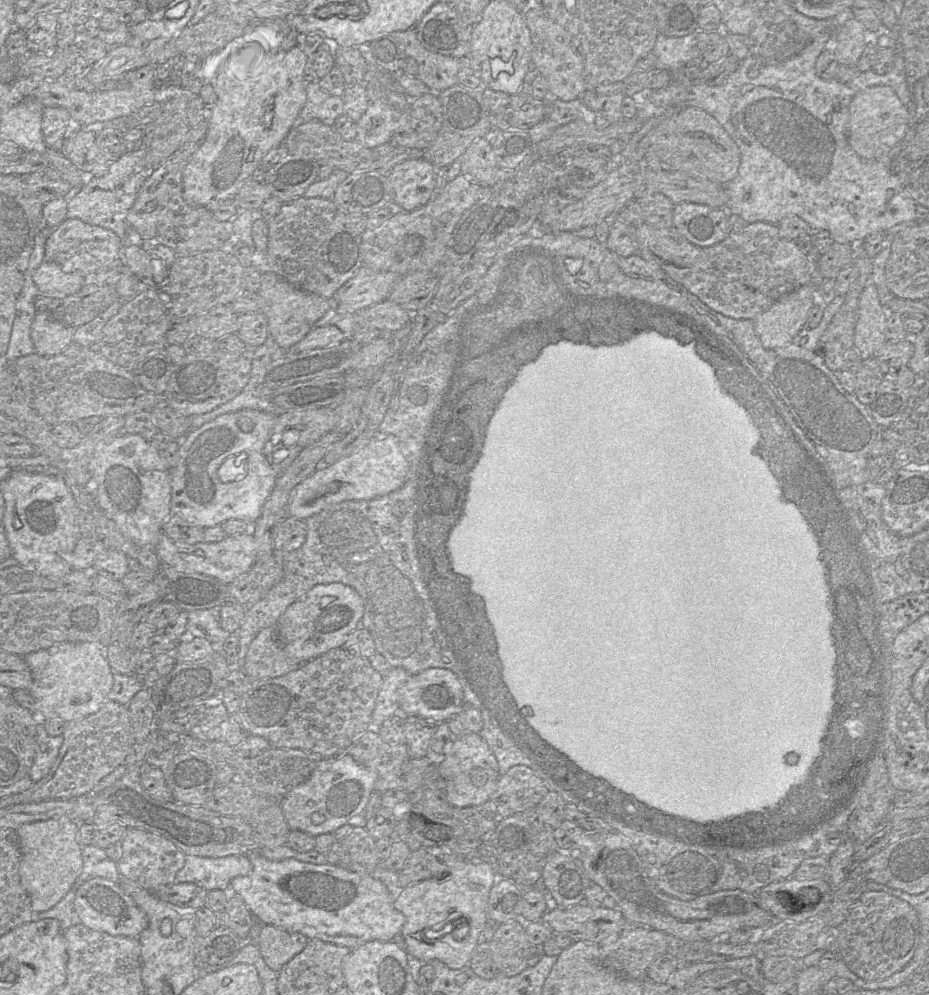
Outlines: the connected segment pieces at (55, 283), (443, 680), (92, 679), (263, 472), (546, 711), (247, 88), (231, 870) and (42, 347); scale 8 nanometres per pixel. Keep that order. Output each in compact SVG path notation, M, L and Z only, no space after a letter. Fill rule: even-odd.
M46 260L35 270L33 281L40 293L53 297L74 294L86 284L83 276L63 272L58 264Z
M429 668L417 675L410 675L398 690L399 712L404 716L416 716L432 722L443 723L465 707L462 687L450 670Z
M60 642L51 647L24 656L32 675L30 694L37 703L37 715L41 720L62 719L67 724L81 720L99 711L108 700L113 687L114 672L107 659L107 650L97 642Z
M243 409L189 430L180 441L178 462L170 470L172 514L203 529L229 519L256 522L279 475L264 449L275 420L271 413Z
M646 332L646 333L642 333L642 334L639 334L639 335L637 335L637 336L636 336L636 337L634 337L634 338L633 338L633 339L631 339L631 340L630 340L630 341L628 341L628 342L626 342L626 343L623 343L623 344L620 344L620 345L613 345L613 346L606 346L606 347L590 347L590 346L586 346L586 345L577 345L577 344L574 344L574 343L571 343L571 342L568 342L568 341L561 341L561 342L559 342L559 343L557 343L557 344L553 344L553 345L550 345L550 346L548 346L548 347L546 347L546 348L545 348L545 349L544 349L544 350L543 350L543 351L542 351L542 353L541 353L541 354L540 354L540 356L539 356L539 357L538 357L538 358L537 358L537 359L536 359L536 360L535 360L535 361L533 361L533 362L531 362L531 363L529 363L529 364L527 364L527 365L525 365L525 366L523 366L523 367L522 367L522 369L521 369L521 370L520 370L520 371L519 371L519 372L518 372L518 374L517 374L517 376L516 376L516 378L515 378L515 380L514 380L514 382L513 382L513 384L512 384L512 385L511 385L511 387L510 387L510 388L509 388L509 389L508 389L508 390L507 390L507 392L506 392L506 393L505 393L505 394L504 394L504 396L503 396L503 398L502 398L502 400L501 400L501 402L500 402L500 404L499 404L499 406L498 406L498 407L497 407L497 409L496 409L496 411L495 411L495 413L494 413L494 415L493 415L493 416L492 416L492 419L491 419L491 420L490 420L490 423L489 423L489 425L488 425L488 428L487 428L487 431L486 431L486 437L485 437L485 440L484 440L484 443L483 443L483 447L482 447L482 450L481 450L481 454L480 454L480 456L479 456L479 459L478 459L478 460L477 460L477 462L476 462L476 464L475 464L475 465L474 465L474 467L473 467L473 468L472 468L472 470L471 470L471 471L470 471L470 473L469 473L469 489L468 489L468 492L467 492L467 497L466 497L466 502L465 502L465 506L464 506L464 514L463 514L463 516L462 516L462 518L461 518L461 520L460 520L460 521L459 521L459 522L458 522L458 523L457 523L457 525L456 525L456 526L455 526L455 527L454 527L454 529L453 529L453 531L452 531L452 532L451 532L451 535L450 535L450 538L449 538L449 542L448 542L448 549L449 549L449 552L450 552L450 555L451 555L451 558L452 558L452 563L453 563L453 568L454 568L454 571L455 571L455 572L457 572L457 573L459 573L459 574L462 574L462 575L465 575L465 576L467 576L467 577L469 577L469 578L470 578L470 580L471 580L471 588L472 588L472 590L473 590L473 592L475 592L475 593L477 593L477 594L479 594L479 595L481 595L481 596L482 596L482 598L483 598L483 599L484 599L484 600L485 600L485 603L486 603L486 611L487 611L487 615L488 615L488 618L489 618L489 620L490 620L490 623L491 623L491 624L492 624L492 625L493 625L493 627L494 627L494 632L495 632L495 635L496 635L496 640L497 640L497 643L498 643L498 648L499 648L499 655L500 655L500 658L501 658L501 660L502 660L502 664L503 664L503 676L504 676L504 681L505 681L505 683L506 683L506 684L507 684L507 685L508 685L508 688L509 688L509 689L510 689L510 691L511 691L511 692L512 692L512 694L513 694L513 696L514 696L514 698L515 698L515 700L516 700L516 703L517 703L517 705L518 705L518 706L519 706L519 708L522 708L522 707L524 707L524 706L529 706L529 707L531 707L531 708L532 708L532 711L533 711L533 716L532 716L532 717L531 717L531 718L529 718L529 719L528 719L528 722L529 722L529 724L530 724L530 725L531 725L531 726L532 726L532 727L533 727L533 728L534 728L534 729L535 729L535 730L536 730L536 731L537 731L537 732L538 732L538 733L539 733L539 734L540 734L540 735L541 735L541 736L542 736L542 737L543 737L543 738L544 738L544 739L545 739L545 740L547 740L547 741L548 741L548 742L549 742L549 743L550 743L550 744L552 744L552 745L553 745L553 746L555 746L555 747L556 747L556 748L557 748L557 749L559 749L559 750L560 750L560 751L562 751L562 752L564 752L564 753L565 753L565 754L567 754L567 755L568 755L568 756L569 756L569 757L570 757L570 758L571 758L571 759L572 759L572 760L573 760L573 761L574 761L574 762L576 762L576 763L577 763L577 764L578 764L578 765L579 765L579 766L580 766L580 767L582 767L582 768L583 768L583 769L585 769L585 770L586 770L586 771L588 771L588 772L590 772L590 773L591 773L591 774L593 774L593 775L594 775L594 776L598 776L598 777L603 777L603 778L605 778L605 779L607 779L607 780L608 780L608 781L609 781L609 782L610 782L610 783L611 783L611 784L613 784L613 785L614 785L614 786L615 786L615 787L617 787L617 788L618 788L618 789L620 789L620 790L622 790L622 791L624 791L624 792L626 792L626 793L629 793L629 794L632 794L632 795L634 795L634 796L635 796L635 797L636 797L636 798L637 798L637 799L639 799L639 800L640 800L640 801L642 801L642 802L644 802L644 803L646 803L646 804L647 804L647 805L649 805L649 806L651 806L651 807L654 807L654 808L657 808L657 809L659 809L659 810L662 810L662 811L664 811L664 812L666 812L666 813L669 813L669 814L673 814L673 815L677 815L677 816L681 816L681 817L684 817L684 818L686 818L686 819L690 819L690 820L692 820L692 821L696 821L696 822L699 822L699 823L706 823L706 822L710 822L710 821L719 821L719 820L722 820L722 819L725 819L725 818L728 818L728 817L732 817L732 816L737 816L737 815L741 815L741 814L744 814L744 813L746 813L746 812L751 812L751 811L761 811L761 810L764 810L764 809L767 809L767 808L770 808L770 807L772 807L772 806L774 806L774 805L775 805L775 804L776 804L776 803L777 803L777 802L778 802L778 801L779 801L779 800L780 800L780 799L781 799L781 798L782 798L782 797L783 797L783 796L784 796L784 795L785 795L785 794L786 794L786 793L787 793L787 791L788 791L788 790L789 790L789 789L790 789L790 788L791 788L791 787L792 787L792 786L793 786L793 785L795 785L795 784L799 784L799 783L801 783L801 782L803 782L803 781L804 781L804 780L805 780L805 778L806 778L806 776L807 776L807 773L808 773L808 770L809 770L809 767L810 767L810 765L811 765L811 763L812 763L812 762L813 762L813 760L814 760L814 759L815 759L815 757L816 757L816 756L817 756L817 754L818 754L818 752L819 752L819 748L820 748L820 739L821 739L821 737L822 737L822 735L823 735L823 733L824 733L824 730L825 730L825 728L826 728L826 725L827 725L827 722L828 722L828 718L829 718L829 715L830 715L830 712L831 712L831 709L832 709L832 706L833 706L833 691L834 691L834 672L833 672L833 665L834 665L834 663L835 663L835 658L836 658L836 655L835 655L835 650L834 650L834 646L833 646L833 643L832 643L832 640L831 640L831 635L830 635L830 627L831 627L831 623L832 623L832 613L831 613L831 611L830 611L830 593L829 593L829 589L828 589L828 585L827 585L827 583L826 583L826 574L825 574L825 572L824 572L824 569L823 569L823 566L822 566L822 564L821 564L821 562L820 562L820 552L819 552L819 546L818 546L818 543L817 543L817 540L816 540L816 537L815 537L815 535L814 535L814 534L813 534L813 532L812 532L812 530L811 530L811 529L810 529L810 527L809 527L809 526L808 526L808 523L807 523L807 522L806 522L806 519L805 519L805 518L804 518L804 516L803 516L803 515L802 515L802 513L801 513L801 512L800 512L800 511L799 511L799 509L798 509L798 508L797 508L797 507L796 507L796 506L795 506L795 505L794 505L794 504L792 504L792 503L786 503L786 502L783 502L783 501L782 501L782 500L781 500L781 489L780 489L780 487L779 487L779 484L778 484L778 482L777 482L777 480L776 480L776 478L775 478L775 477L774 477L774 476L773 476L773 475L772 475L772 473L771 473L771 471L770 471L770 470L769 470L769 467L768 467L768 465L767 465L767 464L766 464L766 463L765 463L765 461L764 461L764 460L762 460L762 458L760 458L760 457L758 457L758 456L756 456L756 455L754 455L754 454L753 454L753 448L754 448L754 447L755 447L755 445L756 445L756 443L757 443L757 441L758 441L758 438L759 438L759 432L758 432L758 430L757 430L757 429L756 429L756 427L755 427L755 426L754 426L754 425L753 425L753 423L752 423L752 421L751 421L751 418L750 418L750 416L749 416L749 414L748 414L748 413L747 413L747 412L746 412L746 411L745 411L745 409L744 409L744 408L742 408L742 407L741 407L741 406L740 406L740 405L739 405L739 404L738 404L738 403L737 403L737 402L736 402L736 401L735 401L735 400L734 400L734 399L733 399L733 398L732 398L732 397L731 397L731 396L729 396L729 395L728 395L728 394L727 394L727 393L725 393L725 392L724 392L724 390L723 390L723 389L722 389L722 388L721 388L721 386L720 386L720 384L719 384L719 382L718 382L718 380L717 380L717 378L716 378L716 376L715 376L715 373L714 373L714 370L713 370L713 368L712 368L712 367L711 367L711 366L710 366L710 365L709 365L709 364L708 364L708 363L706 363L706 362L705 362L705 361L703 361L703 360L701 360L701 359L700 359L700 358L699 358L699 357L698 357L698 355L697 355L697 354L696 354L696 352L695 352L695 350L694 350L694 347L693 347L693 345L681 345L681 344L679 344L679 343L678 343L678 342L677 342L677 341L676 341L676 340L675 340L675 339L673 339L673 338L668 338L668 337L664 337L664 336L662 336L662 335L660 335L660 334L658 334L658 333L656 333L656 332ZM788 752L796 752L796 753L798 753L798 755L799 755L799 756L800 756L800 760L799 760L799 761L798 761L798 764L796 764L796 765L795 765L795 766L787 766L787 765L786 765L786 764L785 764L785 762L784 762L784 756L785 756L785 755L786 755L786 754L787 754L787 753L788 753Z
M248 44L234 53L222 70L217 74L217 80L209 83L218 84L218 101L211 107L207 134L183 169L183 196L191 205L208 207L214 202L227 198L234 198L239 192L245 180L251 177L253 171L261 164L263 157L276 145L284 142L289 132L299 121L299 114L306 102L306 80L305 64L307 55L300 45L292 48L290 51L265 52L259 44Z
M248 854L219 858L186 855L184 866L176 873L175 882L194 883L206 891L229 890L231 881L248 875L252 864Z
M38 311L31 327L35 353L51 357L62 353L74 341L74 328L56 320L47 311Z

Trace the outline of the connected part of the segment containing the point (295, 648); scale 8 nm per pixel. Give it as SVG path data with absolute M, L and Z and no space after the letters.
M341 583L312 587L278 619L276 629L285 655L303 664L334 648L342 648L347 636L360 626L363 602L350 586Z

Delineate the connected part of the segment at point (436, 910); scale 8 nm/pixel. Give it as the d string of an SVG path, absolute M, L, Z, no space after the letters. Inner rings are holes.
M463 860L448 874L411 884L404 888L393 902L394 908L405 917L399 936L410 958L428 963L439 960L451 969L461 969L469 962L472 953L482 941L483 930L488 920L487 904L490 890L498 879L494 867L484 861ZM463 916L467 920L469 931L466 937L457 939L453 931L431 941L426 938L426 931L447 919Z

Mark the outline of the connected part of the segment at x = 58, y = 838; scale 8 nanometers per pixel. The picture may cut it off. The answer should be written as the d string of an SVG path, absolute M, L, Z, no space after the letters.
M61 817L25 823L16 829L21 851L20 882L30 898L33 912L43 912L55 906L73 887L81 874L82 847L76 840L79 824Z

